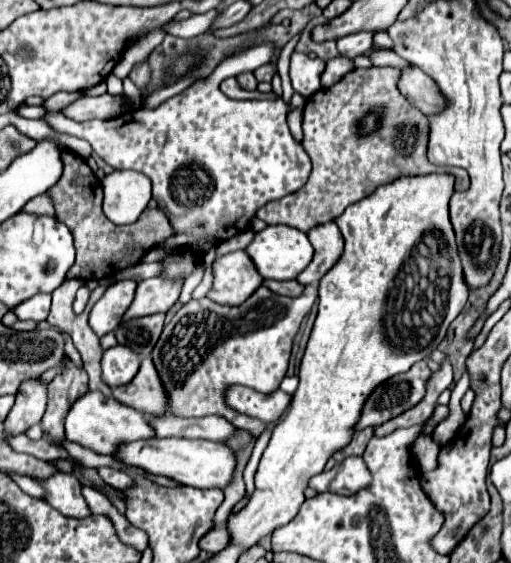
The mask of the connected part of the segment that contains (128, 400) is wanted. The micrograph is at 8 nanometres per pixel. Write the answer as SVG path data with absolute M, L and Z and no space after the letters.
M147 356L141 362L137 376L129 384L117 386L113 390L113 398L119 400L121 404L137 408L143 414L151 414L151 416L171 414L167 406L169 394L161 384L161 376L157 376L157 368L153 368L151 356Z

